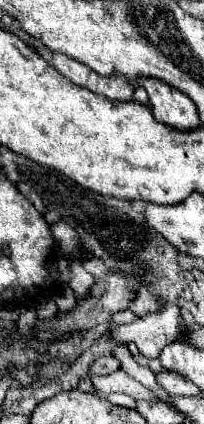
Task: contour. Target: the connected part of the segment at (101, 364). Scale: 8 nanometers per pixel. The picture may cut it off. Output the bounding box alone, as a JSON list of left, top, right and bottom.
[91,356,121,374]

